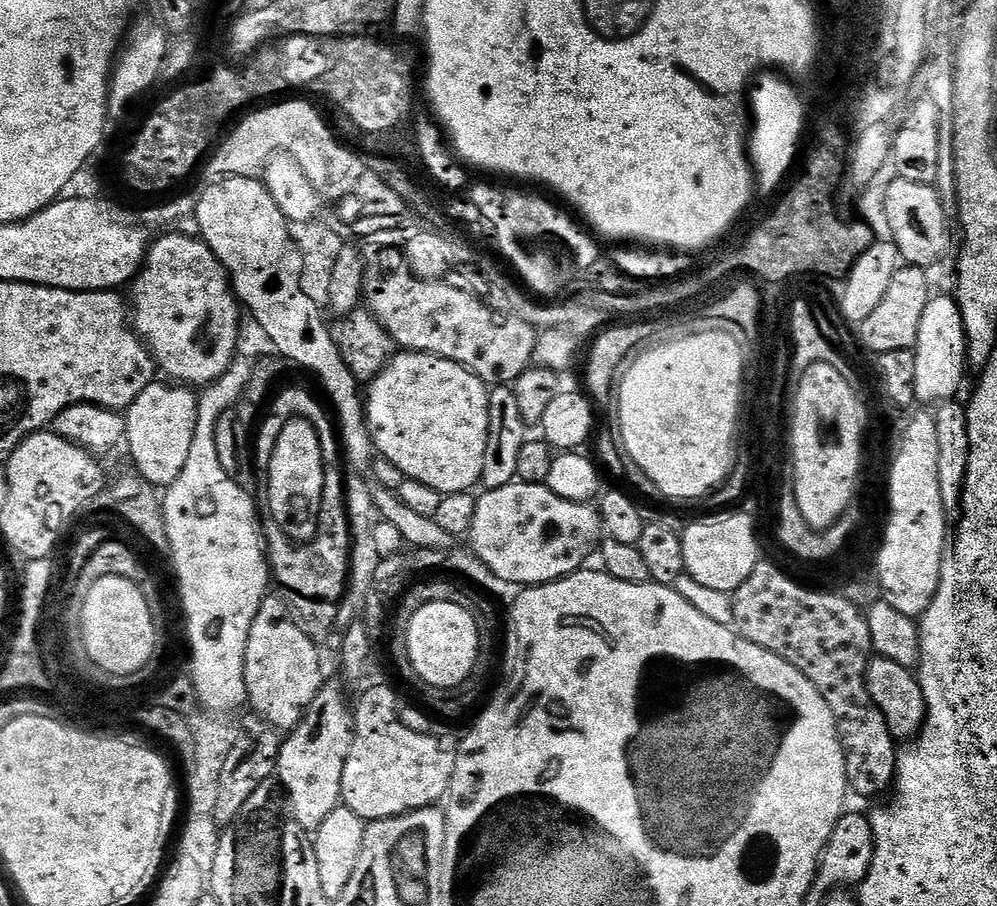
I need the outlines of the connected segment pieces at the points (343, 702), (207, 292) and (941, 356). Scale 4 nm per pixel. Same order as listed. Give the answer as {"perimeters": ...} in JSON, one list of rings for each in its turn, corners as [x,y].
{"perimeters":[[[[328,682],[318,690],[314,702],[310,702],[302,722],[298,722],[298,726],[283,737],[280,757],[276,763],[278,783],[284,790],[288,807],[292,809],[298,826],[302,826],[309,834],[315,833],[316,829],[322,826],[322,821],[330,815],[330,810],[341,807],[342,770],[346,770],[346,758],[350,758],[350,746],[354,742],[355,733],[356,722],[350,700],[348,704],[343,690]]],[[[172,232],[161,240],[151,241],[148,255],[144,257],[144,266],[130,285],[130,316],[140,339],[147,343],[159,371],[168,375],[165,377],[184,386],[207,386],[222,378],[236,359],[240,332],[232,332],[232,324],[220,324],[220,300],[228,304],[228,295],[233,292],[224,267],[210,246],[192,236]]],[[[933,295],[928,301],[925,312],[922,314],[922,323],[918,326],[918,338],[914,349],[914,382],[912,391],[917,401],[924,406],[936,406],[941,402],[948,402],[960,388],[964,380],[966,365],[968,363],[968,347],[966,346],[966,330],[962,326],[962,314],[958,310],[955,299],[951,295]]]]}

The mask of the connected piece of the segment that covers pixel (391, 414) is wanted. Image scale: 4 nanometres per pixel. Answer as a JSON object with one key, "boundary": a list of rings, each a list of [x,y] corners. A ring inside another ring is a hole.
{"boundary":[[[397,351],[366,388],[368,428],[372,431],[375,451],[383,459],[394,462],[407,479],[422,482],[445,496],[472,492],[480,484],[482,458],[486,458],[489,391],[489,385],[458,362],[430,351]]]}

